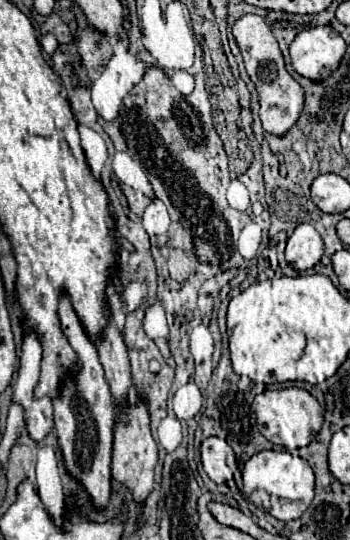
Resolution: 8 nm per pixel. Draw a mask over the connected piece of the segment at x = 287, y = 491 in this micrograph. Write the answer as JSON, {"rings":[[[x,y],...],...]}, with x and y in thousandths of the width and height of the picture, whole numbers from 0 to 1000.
{"rings":[[[743,835],[720,843],[714,854],[697,861],[691,880],[697,880],[697,913],[709,917],[709,924],[800,965],[851,961],[886,935],[886,924],[897,920],[891,865],[869,850],[840,846],[823,835]]]}

